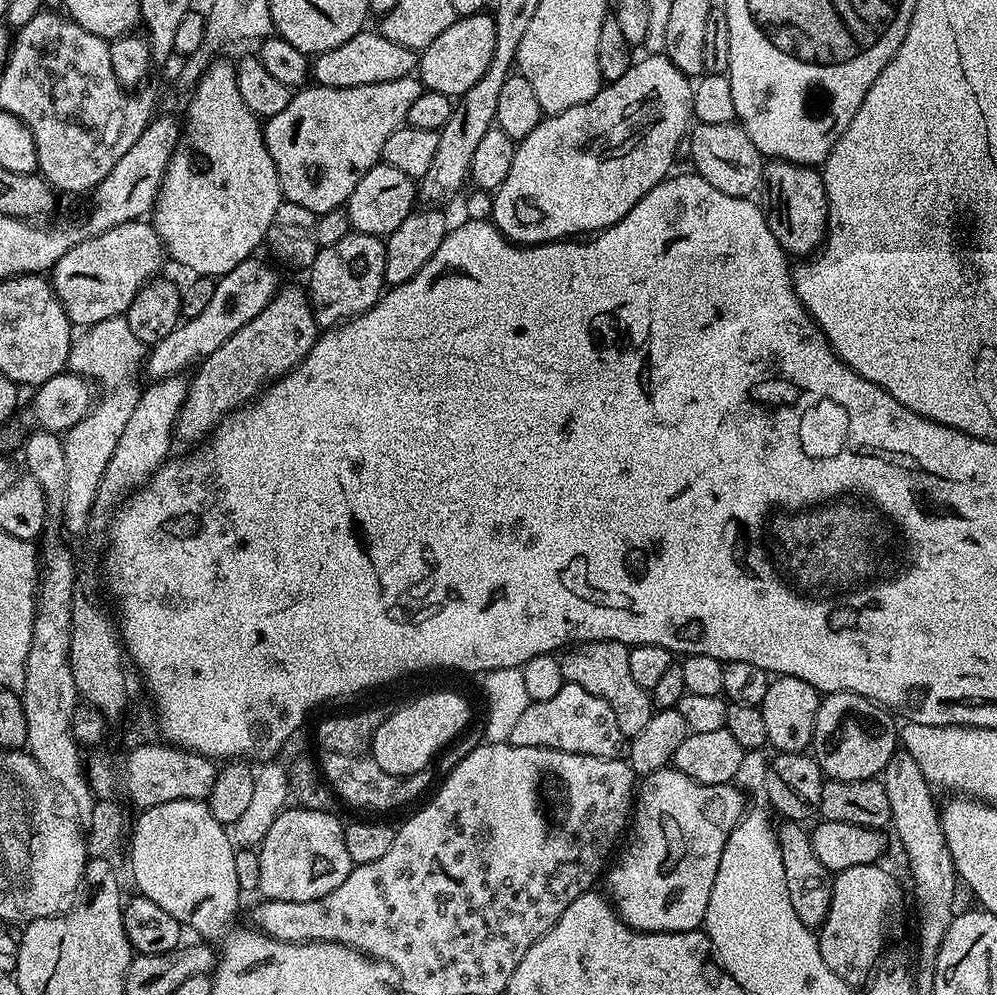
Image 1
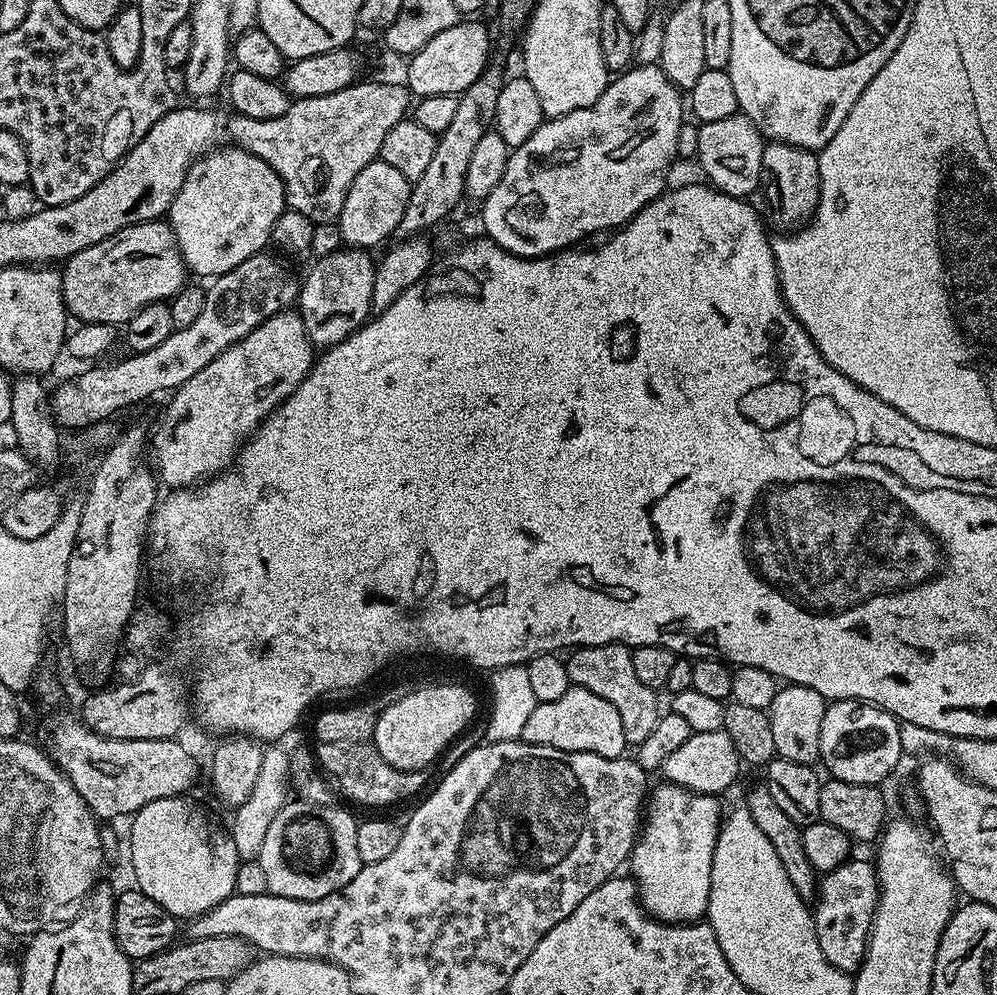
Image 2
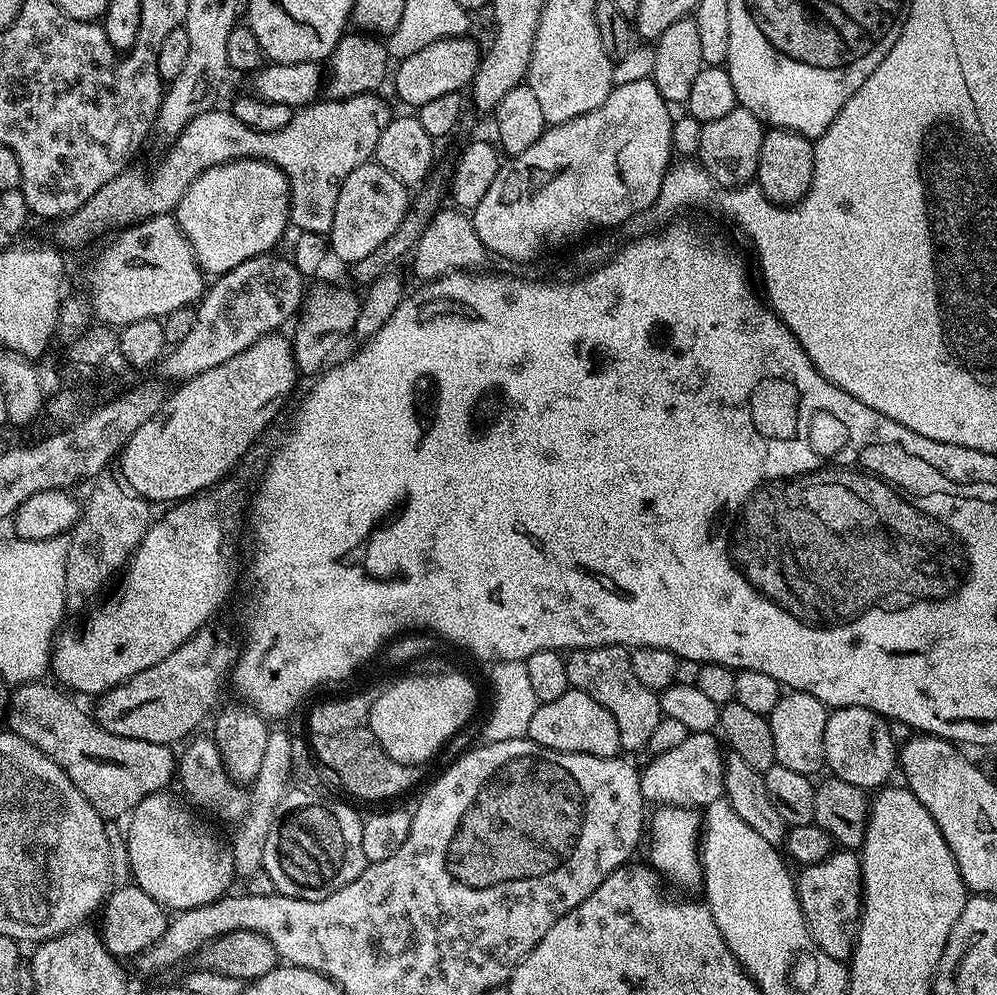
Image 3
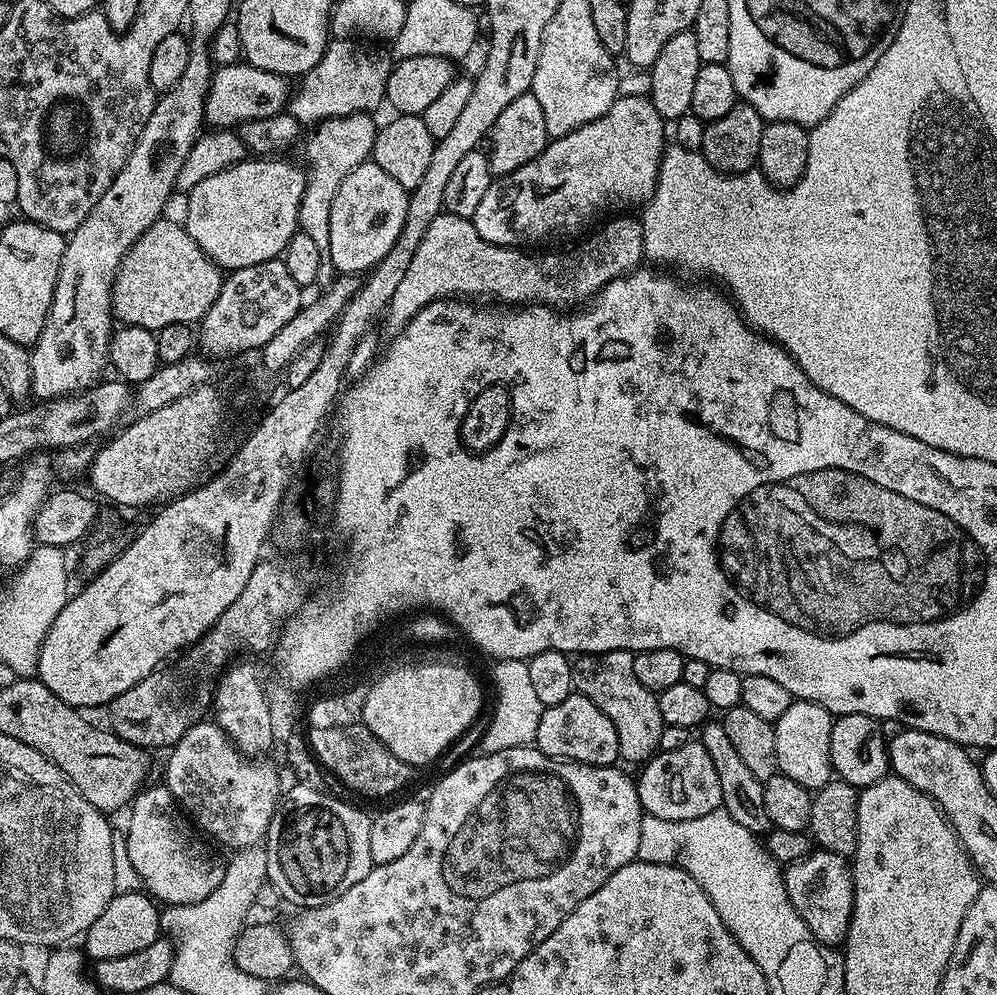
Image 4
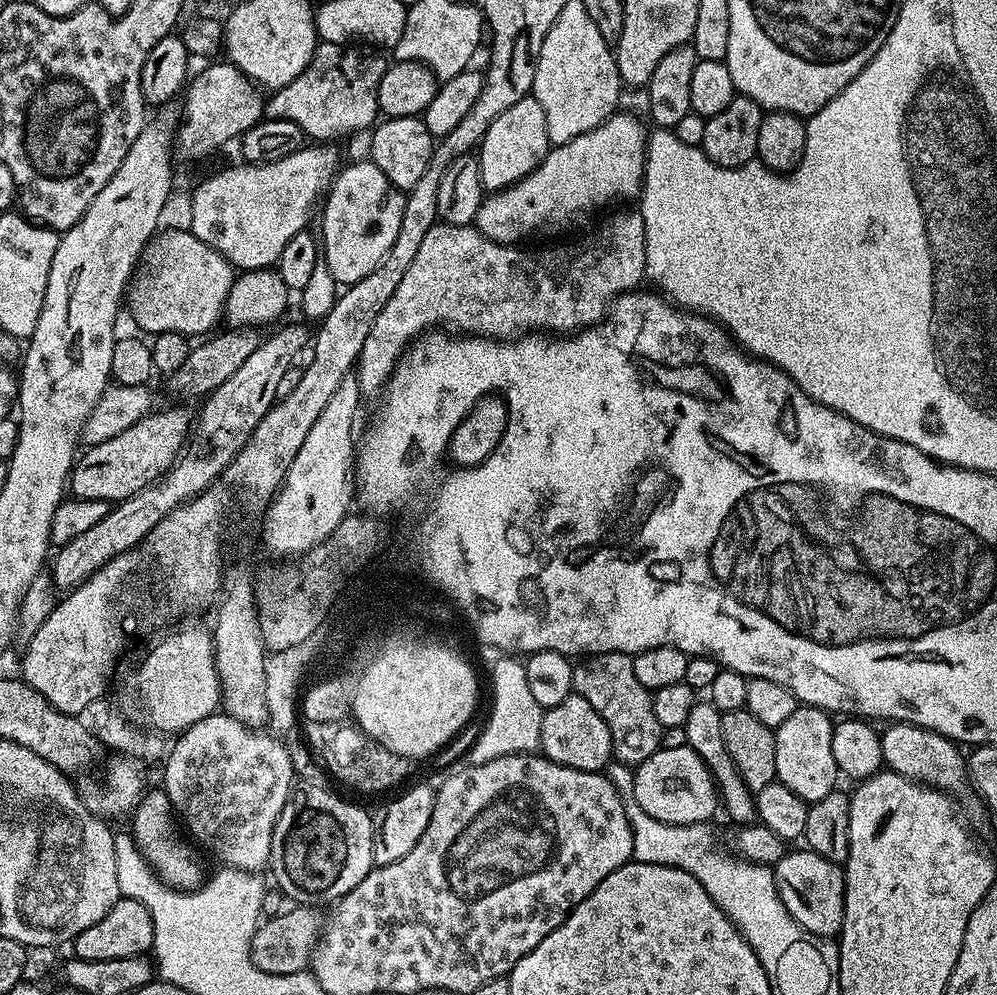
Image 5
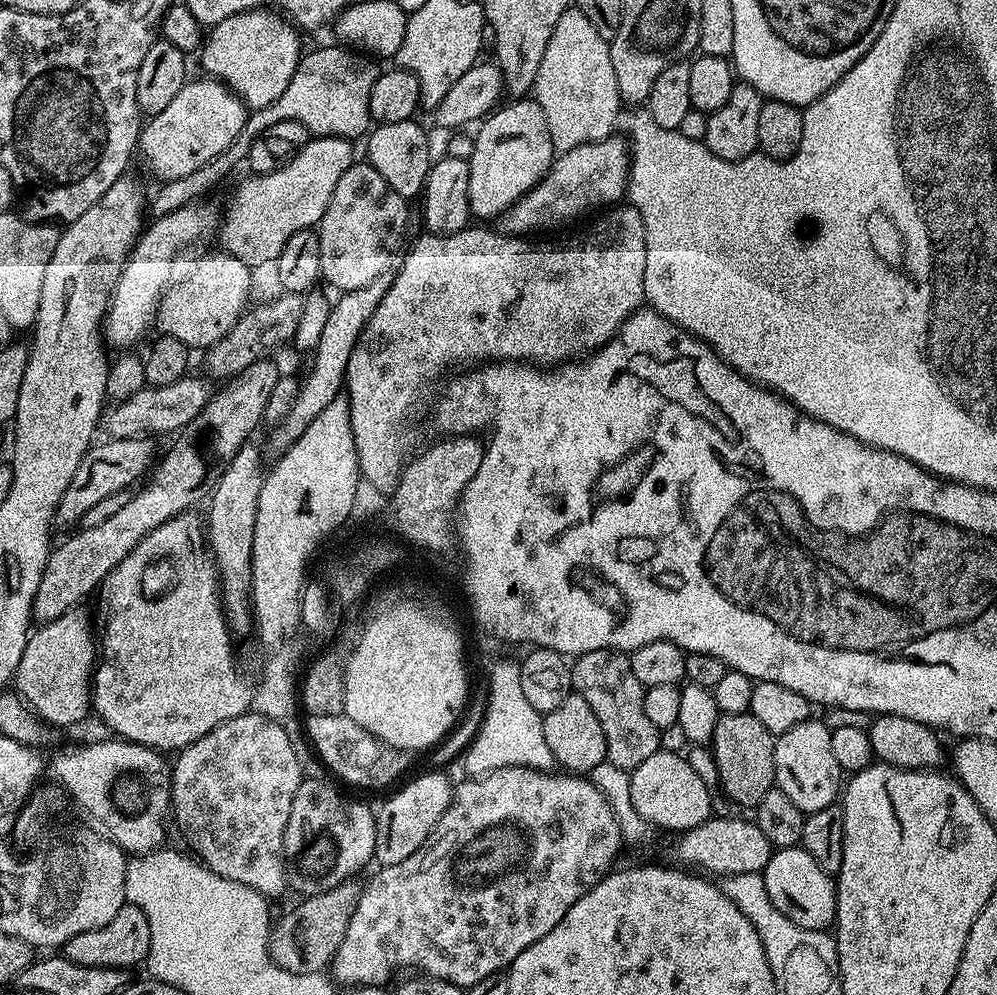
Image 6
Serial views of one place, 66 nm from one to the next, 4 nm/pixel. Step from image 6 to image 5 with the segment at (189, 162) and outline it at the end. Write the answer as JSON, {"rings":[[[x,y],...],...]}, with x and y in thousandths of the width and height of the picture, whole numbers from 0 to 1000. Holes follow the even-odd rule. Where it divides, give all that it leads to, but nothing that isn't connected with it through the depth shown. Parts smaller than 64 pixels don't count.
{"rings":[[[213,62],[210,68],[205,68],[201,73],[194,75],[192,77],[191,83],[188,85],[187,91],[184,93],[183,102],[185,101],[185,105],[183,104],[183,120],[175,134],[175,149],[178,154],[182,153],[183,156],[186,157],[189,161],[201,161],[204,157],[209,157],[212,153],[217,153],[221,148],[224,147],[228,141],[236,142],[238,139],[245,136],[247,131],[251,131],[253,128],[260,123],[260,121],[266,120],[266,104],[267,96],[264,91],[254,82],[254,80],[248,76],[247,74],[243,74],[243,70],[239,70],[233,64],[228,62],[222,62],[222,64],[217,64],[221,62]]]}

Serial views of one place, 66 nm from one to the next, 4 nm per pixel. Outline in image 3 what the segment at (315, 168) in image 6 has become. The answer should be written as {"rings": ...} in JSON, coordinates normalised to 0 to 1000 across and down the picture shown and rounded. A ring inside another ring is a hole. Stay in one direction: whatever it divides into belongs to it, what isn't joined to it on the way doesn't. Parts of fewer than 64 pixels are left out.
{"rings":[[[238,161],[231,165],[220,165],[211,171],[207,171],[197,180],[187,191],[187,195],[181,200],[181,205],[176,211],[176,219],[179,227],[184,231],[186,239],[191,243],[191,247],[195,251],[198,263],[201,264],[202,273],[210,278],[216,279],[225,273],[235,271],[235,267],[243,267],[243,263],[247,263],[256,257],[264,257],[272,254],[273,249],[285,237],[285,232],[290,232],[291,222],[289,220],[289,181],[283,175],[281,169],[277,169],[274,165],[269,165],[266,161]]]}

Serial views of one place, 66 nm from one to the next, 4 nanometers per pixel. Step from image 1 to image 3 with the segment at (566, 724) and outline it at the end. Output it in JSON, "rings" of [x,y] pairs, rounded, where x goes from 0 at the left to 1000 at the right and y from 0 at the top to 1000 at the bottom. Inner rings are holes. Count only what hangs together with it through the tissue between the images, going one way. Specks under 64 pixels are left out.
{"rings":[[[571,693],[556,706],[539,707],[536,722],[532,724],[529,743],[540,750],[561,756],[583,756],[593,760],[618,760],[623,755],[620,742],[620,726],[608,714],[600,710],[592,697]]]}

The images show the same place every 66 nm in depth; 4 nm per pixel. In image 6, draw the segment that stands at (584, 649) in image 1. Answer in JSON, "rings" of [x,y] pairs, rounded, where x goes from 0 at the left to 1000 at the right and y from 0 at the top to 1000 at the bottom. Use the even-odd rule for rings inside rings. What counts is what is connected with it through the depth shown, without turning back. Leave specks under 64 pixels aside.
{"rings":[[[605,651],[577,660],[573,668],[574,694],[577,698],[588,702],[592,714],[600,721],[604,729],[604,738],[608,738],[609,767],[623,772],[626,778],[632,778],[652,758],[663,755],[663,733],[648,722],[644,711],[647,689],[636,681],[636,673],[630,664],[631,656],[619,655],[617,651]]]}

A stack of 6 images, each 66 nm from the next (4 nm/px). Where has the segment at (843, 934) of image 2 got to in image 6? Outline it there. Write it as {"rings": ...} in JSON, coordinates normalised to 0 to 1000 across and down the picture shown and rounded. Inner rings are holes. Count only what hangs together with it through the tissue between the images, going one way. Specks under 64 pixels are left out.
{"rings":[[[804,850],[796,852],[780,852],[775,855],[772,866],[768,866],[766,875],[768,898],[772,898],[772,907],[792,927],[804,931],[808,935],[825,937],[834,934],[839,927],[839,886],[838,883],[812,862],[812,858]]]}

